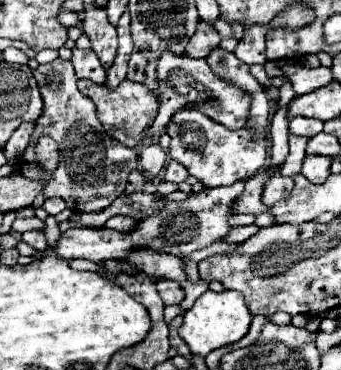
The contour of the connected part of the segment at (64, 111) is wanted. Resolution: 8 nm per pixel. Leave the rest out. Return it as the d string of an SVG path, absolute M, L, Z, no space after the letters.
M56 59L52 63L40 65L34 71L34 79L38 81L44 99L44 111L36 121L30 145L22 155L24 163L20 163L20 173L28 179L38 179L44 175L42 167L36 161L34 145L42 135L48 135L56 143L60 143L62 161L54 171L54 177L48 179L44 187L44 197L60 197L68 203L68 209L78 213L100 213L124 193L128 175L138 167L138 153L110 139L110 135L102 131L92 99L86 99L76 87L78 79L70 61Z

